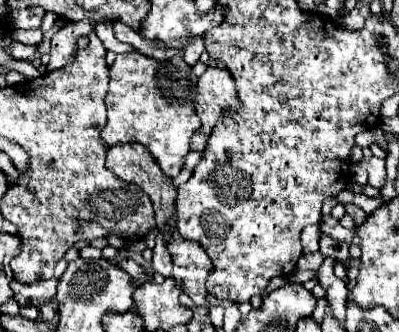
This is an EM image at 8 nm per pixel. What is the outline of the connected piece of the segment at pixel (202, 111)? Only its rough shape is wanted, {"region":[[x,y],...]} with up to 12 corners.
{"region":[[208,65],[196,83],[202,127],[190,149],[204,151],[224,107],[238,107],[228,69]]}

